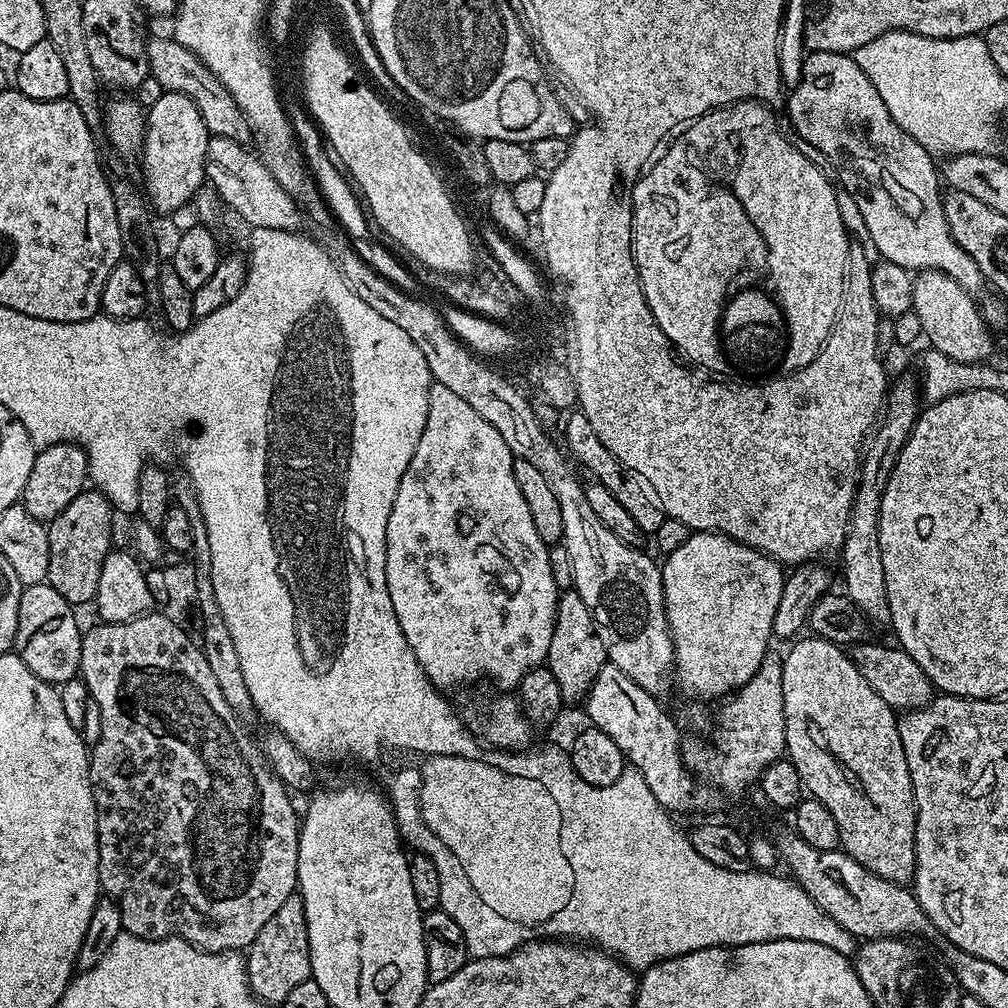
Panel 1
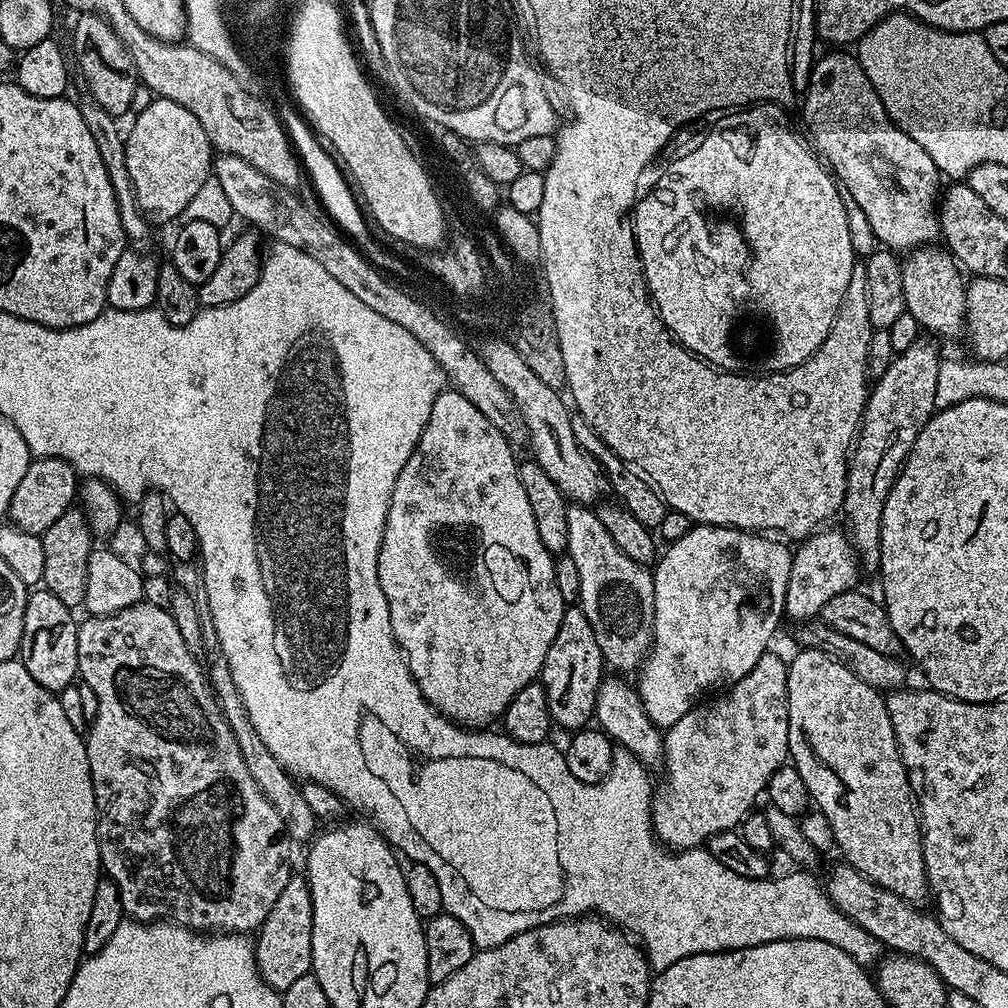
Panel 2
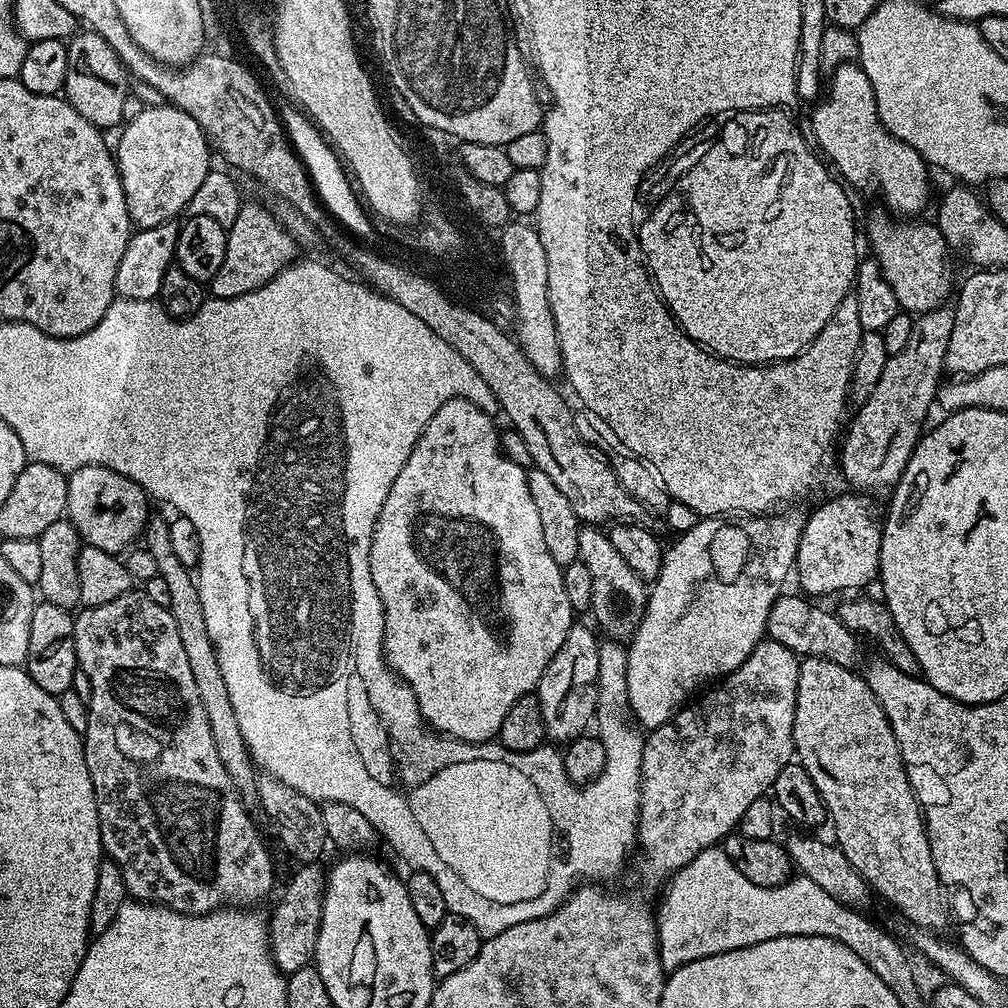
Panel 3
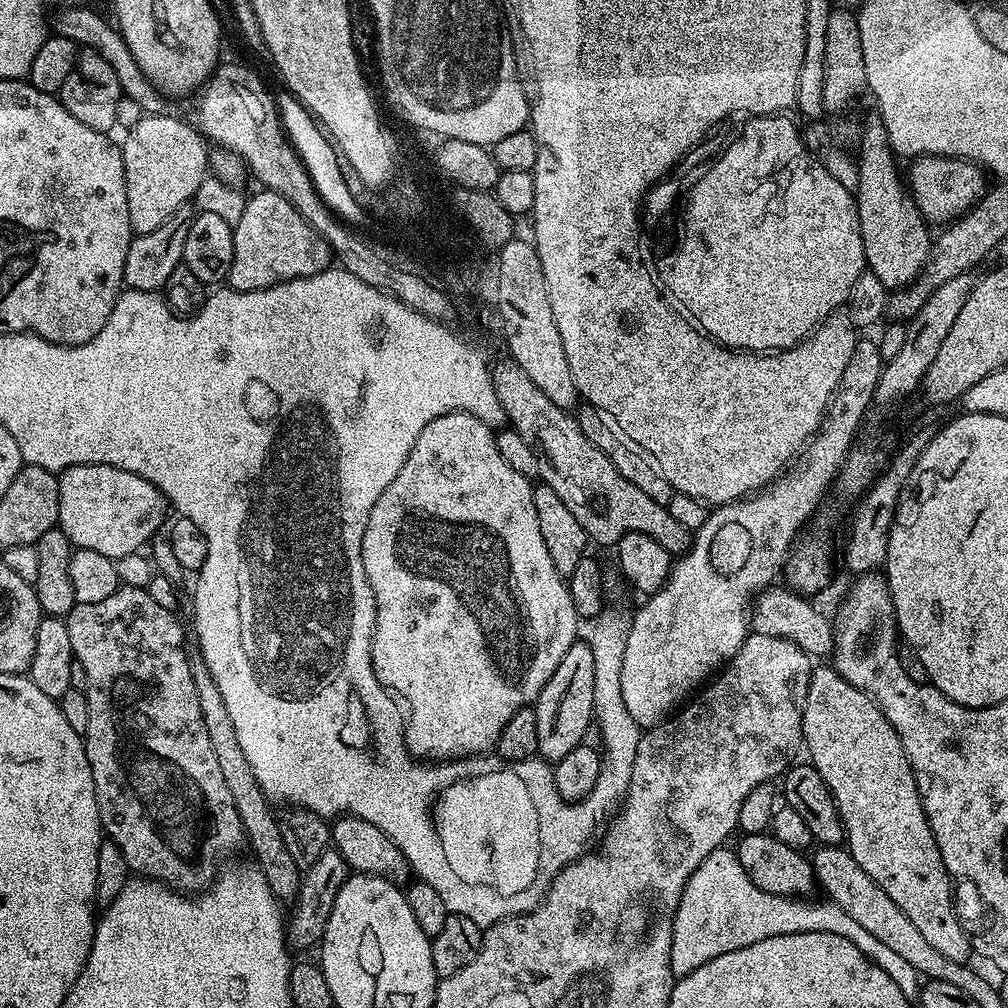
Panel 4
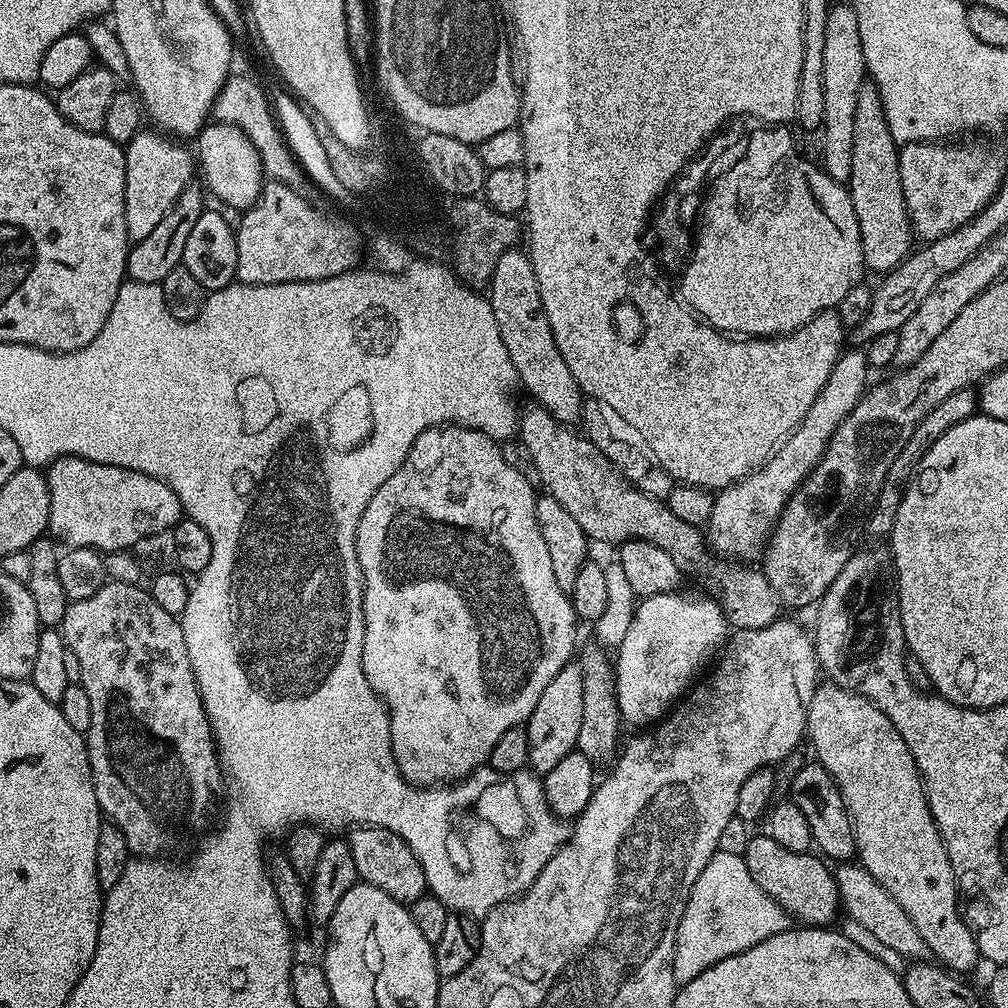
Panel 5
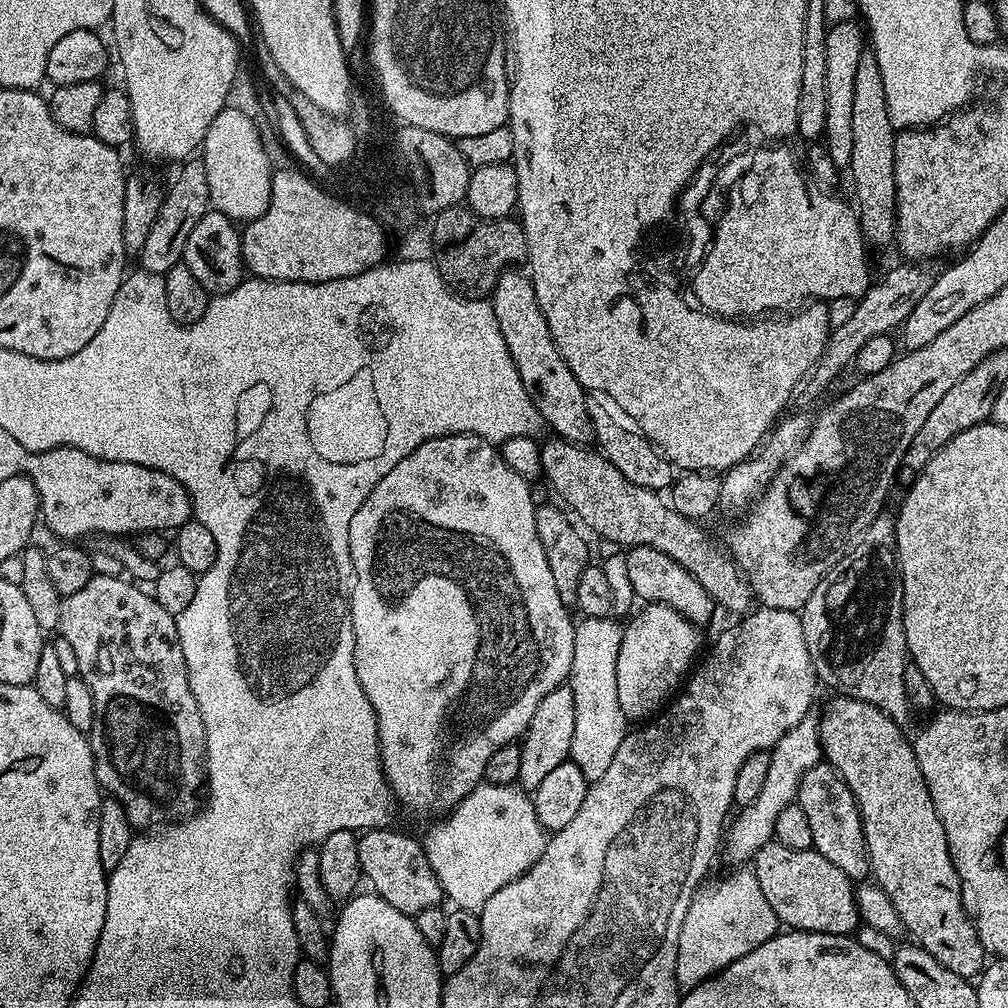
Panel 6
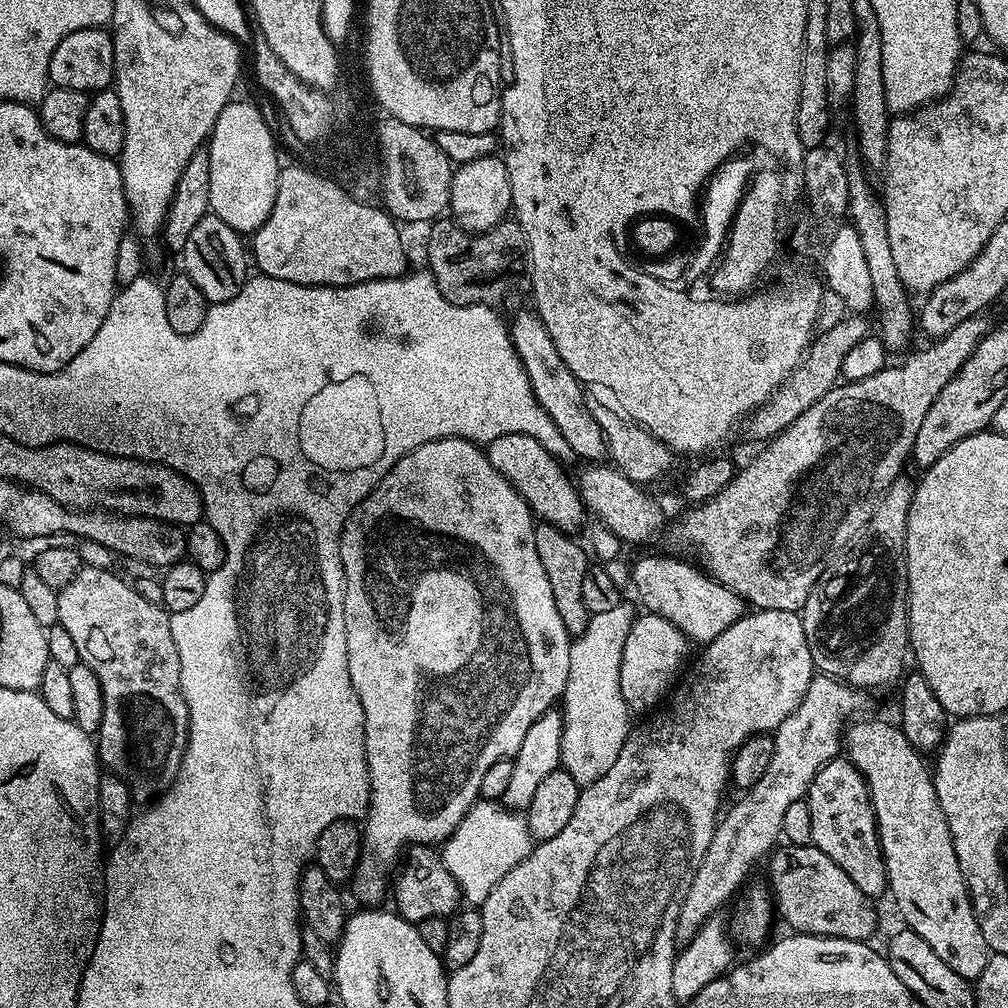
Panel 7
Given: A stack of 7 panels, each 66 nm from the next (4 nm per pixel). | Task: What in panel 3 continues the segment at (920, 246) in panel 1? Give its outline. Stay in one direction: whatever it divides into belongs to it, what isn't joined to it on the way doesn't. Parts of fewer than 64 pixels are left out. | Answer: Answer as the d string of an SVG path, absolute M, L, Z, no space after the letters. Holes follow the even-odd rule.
M859 63L841 65L831 73L830 78L832 81L829 84L827 81L826 91L812 112L812 132L820 143L819 151L830 164L832 159L831 167L849 185L852 183L856 188L868 188L871 184L877 184L884 195L883 207L889 213L900 218L920 214L916 212L922 211L928 200L930 165L920 157L918 150L914 150L914 146L906 146L906 142L894 138L884 129L878 118L870 78L866 78Z

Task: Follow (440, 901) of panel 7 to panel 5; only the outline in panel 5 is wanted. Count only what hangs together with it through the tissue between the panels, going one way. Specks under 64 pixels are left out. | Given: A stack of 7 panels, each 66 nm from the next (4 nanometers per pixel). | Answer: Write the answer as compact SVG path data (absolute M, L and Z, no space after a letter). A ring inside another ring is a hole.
M356 826L347 833L346 839L350 846L350 854L354 854L354 866L357 877L361 881L378 886L378 890L386 890L390 898L402 905L410 906L418 898L428 892L426 874L422 870L422 862L414 858L414 850L398 834L388 828L369 828Z

